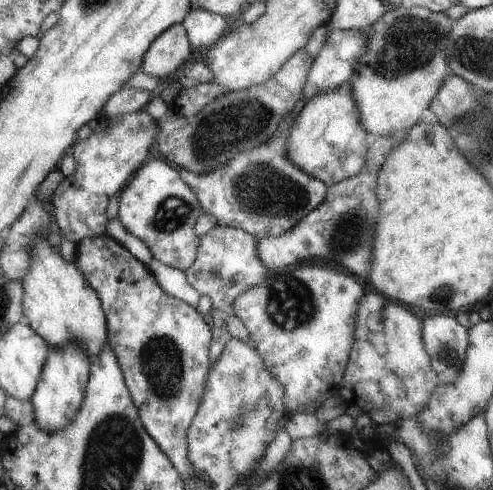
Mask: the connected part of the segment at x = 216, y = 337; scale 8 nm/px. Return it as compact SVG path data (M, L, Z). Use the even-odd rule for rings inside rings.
M216 225L201 237L196 261L184 271L188 284L200 296L209 296L212 301L212 340L209 348L211 364L220 358L222 350L230 341L228 318L234 315L232 306L236 298L244 294L246 290L258 286L260 282L264 282L271 274L271 271L260 262L256 254L256 244L258 244L258 239L244 230Z

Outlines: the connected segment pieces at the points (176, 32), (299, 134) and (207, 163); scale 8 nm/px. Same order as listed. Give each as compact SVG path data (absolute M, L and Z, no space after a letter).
M180 22L160 34L148 48L140 71L156 78L166 78L191 58L192 47Z
M348 85L316 94L316 97L302 106L294 117L295 122L286 140L288 162L328 187L360 172L369 148L366 142L368 132L360 124L356 100L352 98L352 90Z
M316 28L306 46L300 48L270 80L244 90L228 92L206 104L200 112L187 117L171 109L157 122L158 150L168 163L176 164L194 174L208 174L210 170L228 164L236 154L256 148L270 140L280 122L301 101L302 90L310 68L324 46L326 28Z

